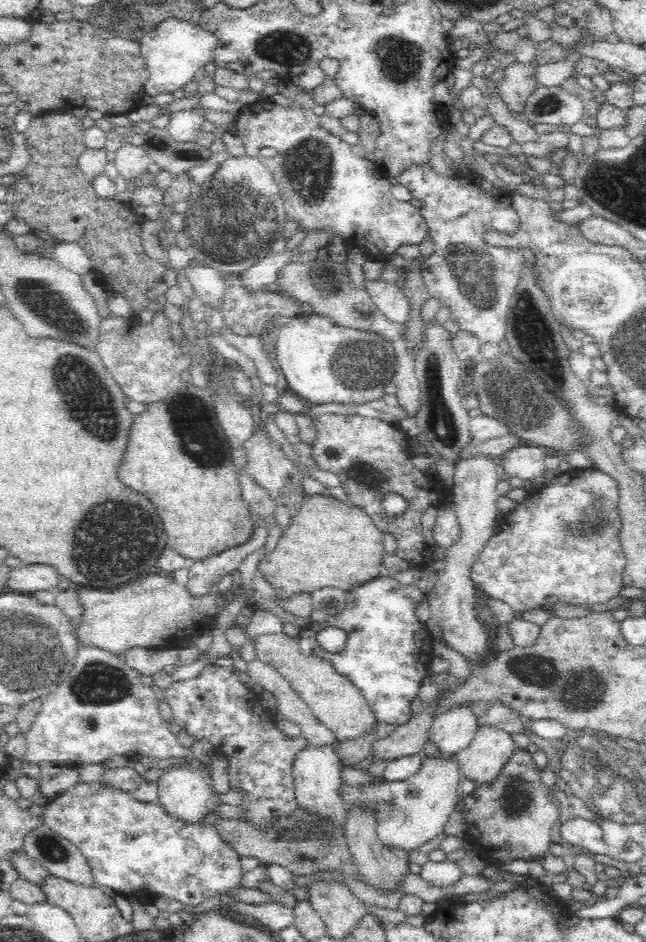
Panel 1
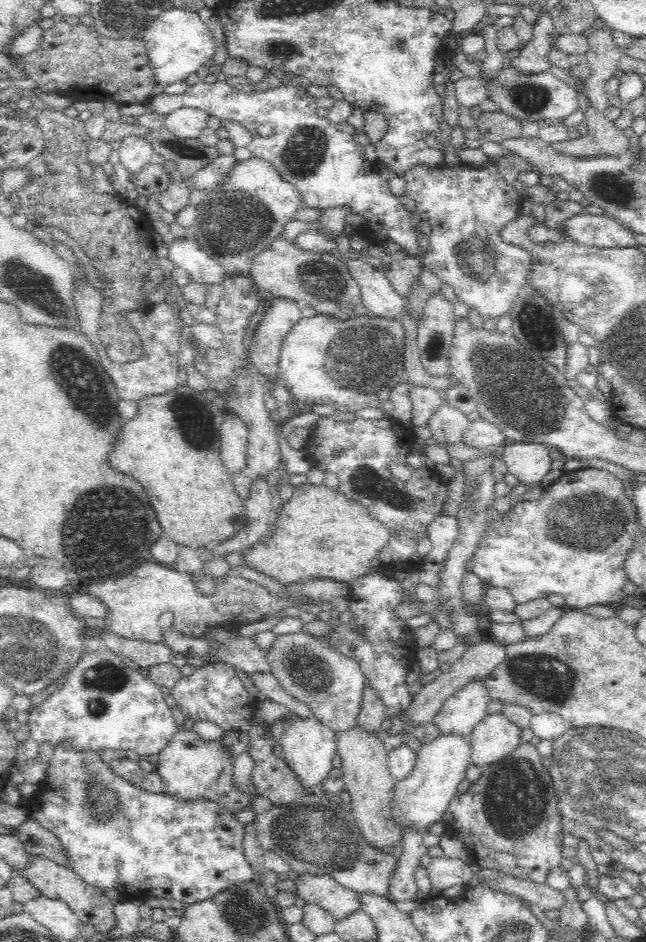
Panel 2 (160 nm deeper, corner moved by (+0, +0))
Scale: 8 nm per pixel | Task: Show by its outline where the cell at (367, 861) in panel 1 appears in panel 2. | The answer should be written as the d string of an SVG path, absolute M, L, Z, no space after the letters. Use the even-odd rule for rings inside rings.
M356 726L348 732L336 732L337 752L341 757L342 778L345 782L345 789L350 794L348 806L352 810L347 813L356 820L359 834L365 842L383 854L389 854L392 848L402 847L402 832L393 826L391 814L389 814L389 794L393 789L395 781L387 767L387 754L382 739L376 732L367 734Z

